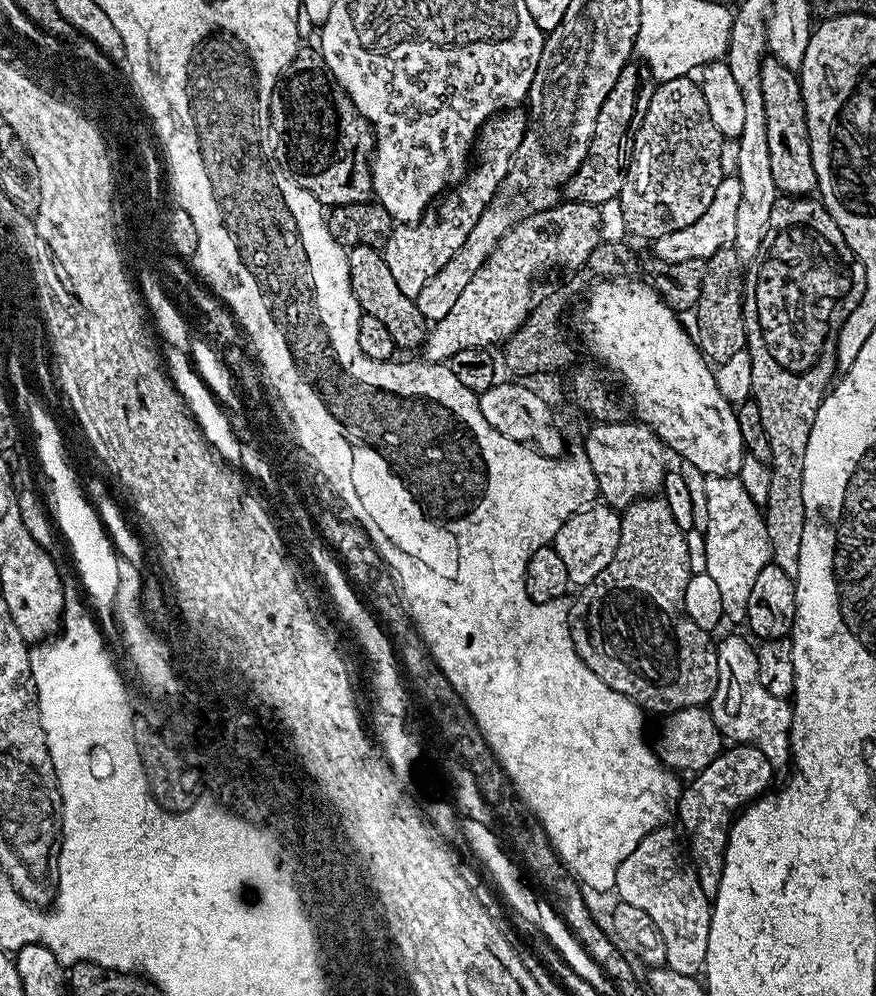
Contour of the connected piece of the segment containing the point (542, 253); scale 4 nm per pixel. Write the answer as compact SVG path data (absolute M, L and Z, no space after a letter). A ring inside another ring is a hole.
M580 200L561 202L552 208L530 214L518 222L494 246L482 266L466 282L462 294L454 302L446 318L435 321L428 329L422 345L423 359L447 362L458 350L491 349L492 344L503 345L526 322L532 311L532 279L547 270L548 264L576 268L588 264L590 254L601 243L600 209Z

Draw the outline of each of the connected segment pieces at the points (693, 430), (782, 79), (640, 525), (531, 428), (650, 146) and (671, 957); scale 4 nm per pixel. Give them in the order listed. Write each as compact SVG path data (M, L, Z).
M604 278L596 282L580 312L580 336L593 356L589 357L603 365L609 373L620 375L635 419L648 425L665 446L677 452L678 457L689 460L706 476L737 475L746 449L736 417L737 409L722 398L713 365L701 352L693 333L688 333L680 325L681 317L661 299L651 283L632 280L627 284L626 281L624 278Z
M766 58L762 62L760 73L762 100L766 102L766 142L770 142L770 174L774 174L776 191L785 196L815 193L816 175L810 154L804 99L797 73L786 70L786 66L773 58Z
M656 494L636 500L623 509L620 518L618 550L610 566L589 584L583 585L571 601L568 625L574 646L584 662L608 686L629 696L641 706L665 704L668 710L698 708L707 705L721 684L718 670L717 641L713 633L698 626L684 609L684 595L690 577L689 537L674 522L670 506Z
M502 380L493 384L490 390L482 392L479 397L482 416L494 430L512 441L532 445L543 456L558 458L563 455L564 436L556 424L551 408L536 391L524 384Z
M684 76L657 83L656 92L650 98L646 114L636 131L632 143L632 160L628 163L626 182L618 197L628 232L631 235L645 236L648 242L654 242L702 218L706 206L710 206L710 201L714 199L718 182L722 182L726 175L723 164L724 144L726 137L710 119L710 110L706 110L706 98L702 98L702 90L695 79Z
M665 826L646 834L630 858L618 866L615 895L650 914L664 943L664 964L678 974L699 977L704 970L706 942L710 932L712 906L698 882L696 868L689 853L680 845L681 833Z

